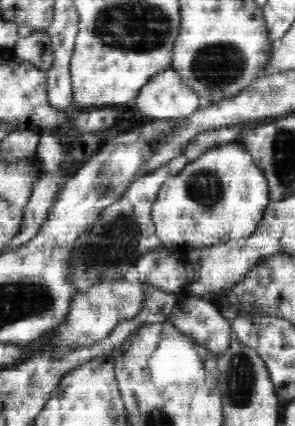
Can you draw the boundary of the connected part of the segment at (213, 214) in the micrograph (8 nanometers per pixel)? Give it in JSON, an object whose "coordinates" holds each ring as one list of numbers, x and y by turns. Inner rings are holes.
{"coordinates":[[237,144,211,147,185,165,183,170,168,178,161,186,152,206,152,219,162,248,182,253,190,249,213,246,227,241,244,239,253,234,264,218,270,203,268,179,255,164,246,148]]}

